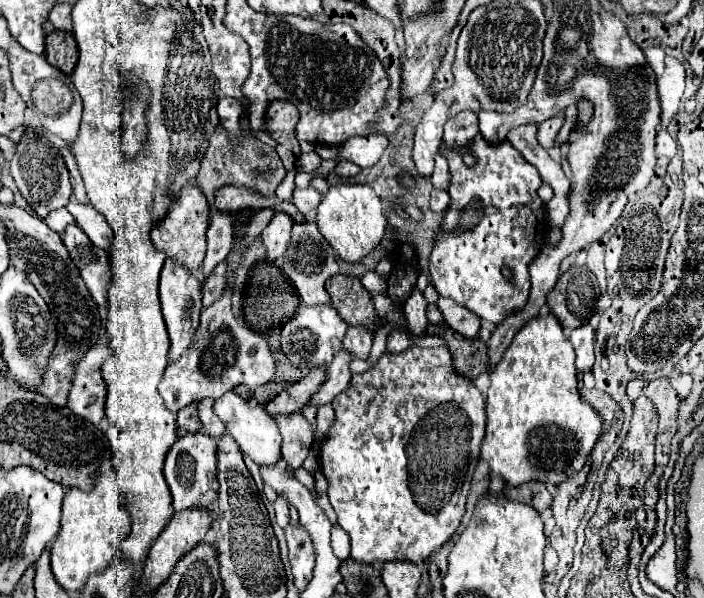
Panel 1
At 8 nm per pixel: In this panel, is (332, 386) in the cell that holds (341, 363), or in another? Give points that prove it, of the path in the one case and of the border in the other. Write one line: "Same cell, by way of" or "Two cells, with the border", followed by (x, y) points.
Same cell, by way of (335, 371)

